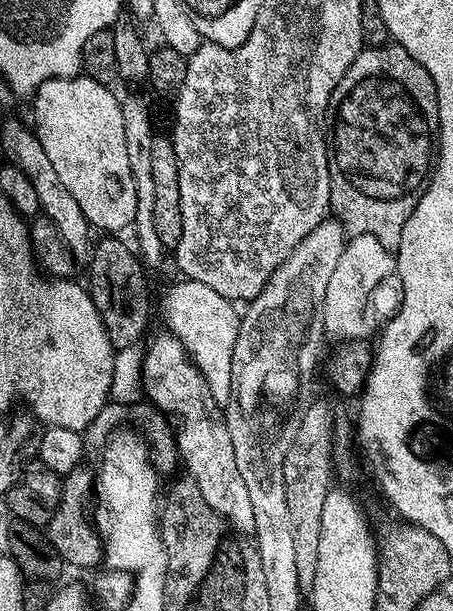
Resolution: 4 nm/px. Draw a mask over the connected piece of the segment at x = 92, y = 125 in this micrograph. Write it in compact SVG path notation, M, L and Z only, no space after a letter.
M79 75L76 77L57 77L56 79L48 79L39 89L35 89L32 98L34 104L34 121L32 120L32 128L38 134L40 139L40 147L44 147L44 155L48 155L48 160L52 163L56 176L60 179L60 183L64 183L64 187L70 194L72 199L76 199L76 203L80 203L80 211L84 211L84 215L89 219L91 226L95 230L106 229L107 234L118 235L123 231L129 230L134 224L134 216L136 215L136 179L132 177L132 166L128 163L128 146L124 143L124 115L122 114L121 100L116 96L114 98L113 88L96 83L90 77Z

